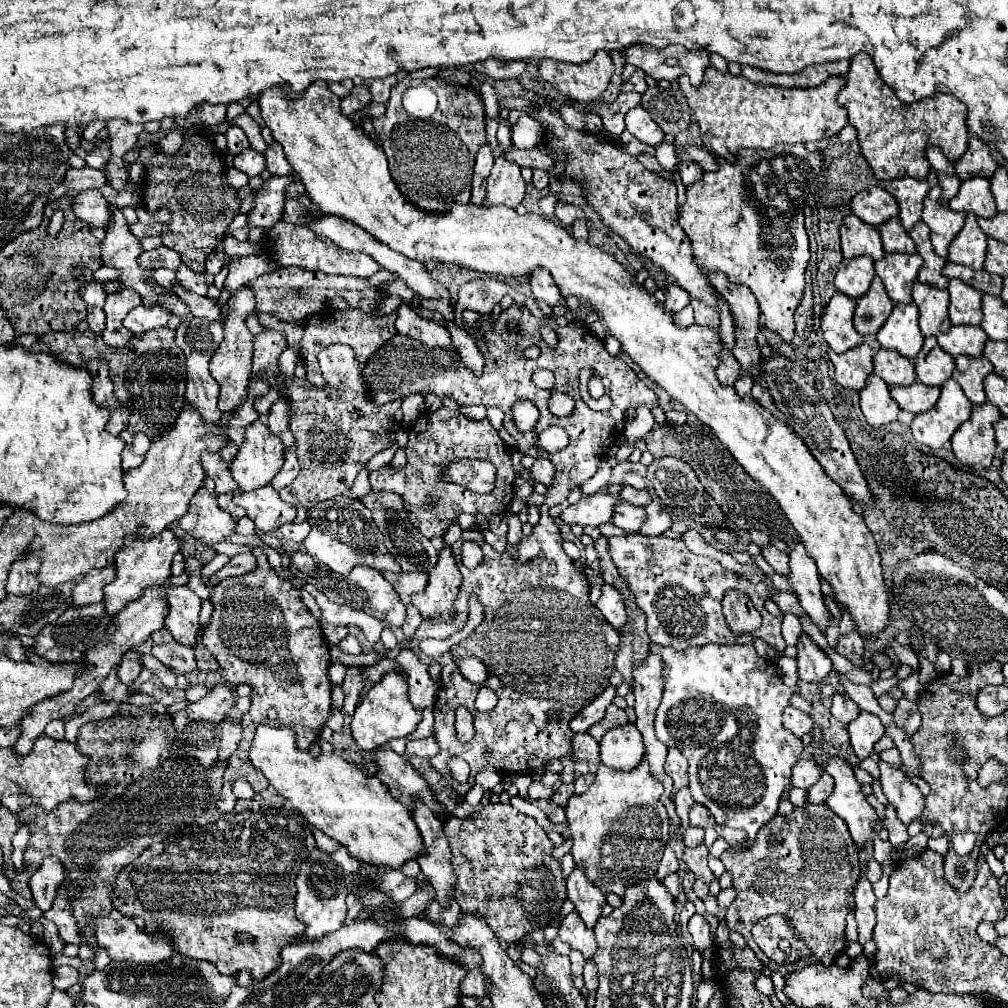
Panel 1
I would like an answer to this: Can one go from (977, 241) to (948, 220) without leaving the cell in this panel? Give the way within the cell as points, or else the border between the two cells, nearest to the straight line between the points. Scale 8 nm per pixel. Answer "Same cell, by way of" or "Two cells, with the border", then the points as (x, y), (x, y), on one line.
Two cells, with the border (946, 259), (948, 258), (949, 246), (951, 246), (955, 236), (964, 226), (966, 213)

